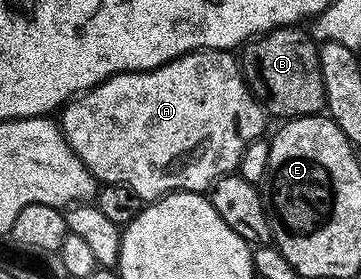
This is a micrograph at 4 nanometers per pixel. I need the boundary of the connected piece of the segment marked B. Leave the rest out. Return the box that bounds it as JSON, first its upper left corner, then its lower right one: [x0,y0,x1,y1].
[239,27,325,119]

